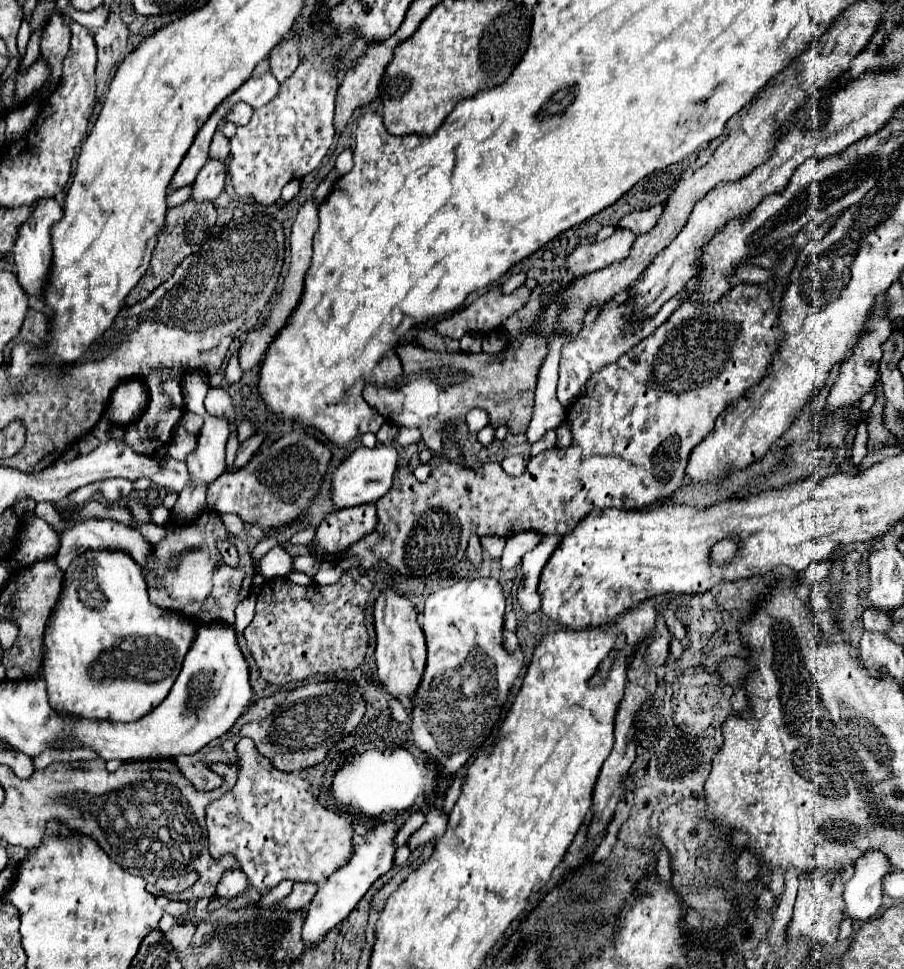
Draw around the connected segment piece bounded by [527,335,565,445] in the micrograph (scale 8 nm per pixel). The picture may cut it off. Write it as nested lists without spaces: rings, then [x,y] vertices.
[[[557,335],[551,341],[551,349],[547,359],[543,361],[543,367],[539,371],[537,379],[537,391],[535,391],[535,411],[531,425],[527,429],[527,443],[533,445],[539,441],[549,429],[555,429],[565,419],[565,407],[557,401],[557,377],[559,377],[559,357],[561,347],[565,343],[563,335]]]

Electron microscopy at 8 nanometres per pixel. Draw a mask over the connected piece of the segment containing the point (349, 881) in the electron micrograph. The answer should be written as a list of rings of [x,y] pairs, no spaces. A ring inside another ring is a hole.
[[[393,823],[377,825],[371,833],[371,843],[357,845],[351,859],[347,861],[347,865],[339,867],[327,881],[323,881],[323,885],[319,885],[313,901],[309,903],[307,917],[305,917],[305,923],[301,929],[301,939],[307,949],[311,949],[319,941],[323,941],[323,937],[327,937],[327,933],[331,929],[335,929],[335,925],[339,925],[343,919],[347,919],[347,915],[355,909],[355,905],[371,889],[371,885],[393,867],[395,833],[397,833],[397,827]]]

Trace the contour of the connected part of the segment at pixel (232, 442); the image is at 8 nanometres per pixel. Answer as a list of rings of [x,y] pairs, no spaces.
[[[231,423],[231,437],[229,437],[229,441],[227,441],[227,469],[229,469],[229,471],[235,469],[233,461],[235,461],[237,447],[239,447],[239,441],[237,441],[237,429],[235,429],[235,425]]]

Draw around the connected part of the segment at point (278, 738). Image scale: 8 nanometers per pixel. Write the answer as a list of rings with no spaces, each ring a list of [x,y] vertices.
[[[327,679],[317,683],[307,683],[291,691],[279,691],[271,697],[257,699],[251,709],[247,709],[235,725],[211,745],[203,747],[195,755],[179,755],[173,759],[177,769],[195,785],[199,791],[215,789],[215,773],[207,769],[207,763],[223,761],[235,765],[235,743],[241,737],[251,737],[261,755],[265,755],[277,769],[297,773],[319,765],[327,753],[343,741],[347,735],[353,735],[365,713],[365,701],[361,687],[349,679]]]

